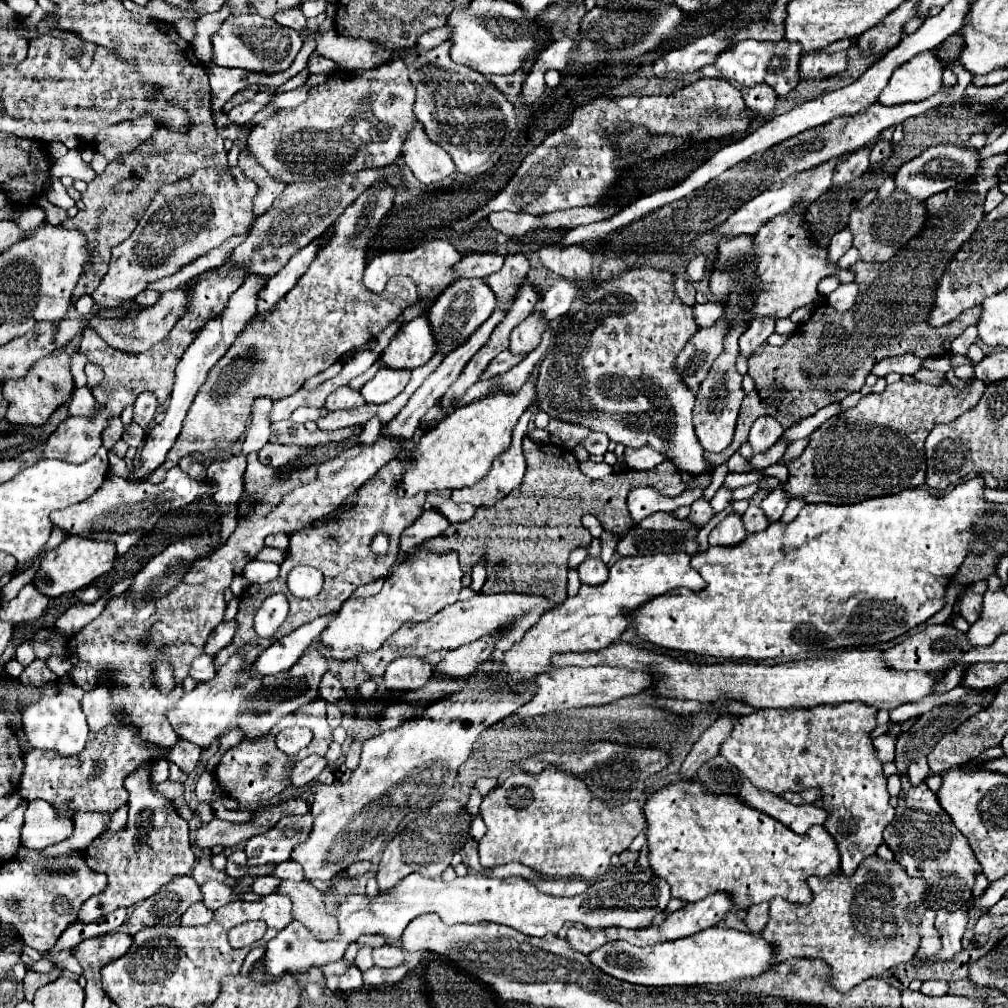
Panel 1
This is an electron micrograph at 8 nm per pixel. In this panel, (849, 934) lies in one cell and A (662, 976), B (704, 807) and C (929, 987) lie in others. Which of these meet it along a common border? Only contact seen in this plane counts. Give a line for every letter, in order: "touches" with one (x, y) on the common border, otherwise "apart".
A: touches (769, 943)
B: touches (810, 889)
C: apart

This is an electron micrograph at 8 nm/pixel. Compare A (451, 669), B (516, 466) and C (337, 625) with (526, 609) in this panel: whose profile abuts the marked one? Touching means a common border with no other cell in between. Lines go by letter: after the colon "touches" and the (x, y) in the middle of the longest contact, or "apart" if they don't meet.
A: touches (479, 639)
B: apart
C: touches (405, 623)

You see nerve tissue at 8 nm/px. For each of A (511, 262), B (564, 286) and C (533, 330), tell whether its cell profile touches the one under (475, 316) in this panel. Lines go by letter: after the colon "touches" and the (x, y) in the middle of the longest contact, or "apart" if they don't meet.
A: touches (491, 290)
B: apart
C: apart

